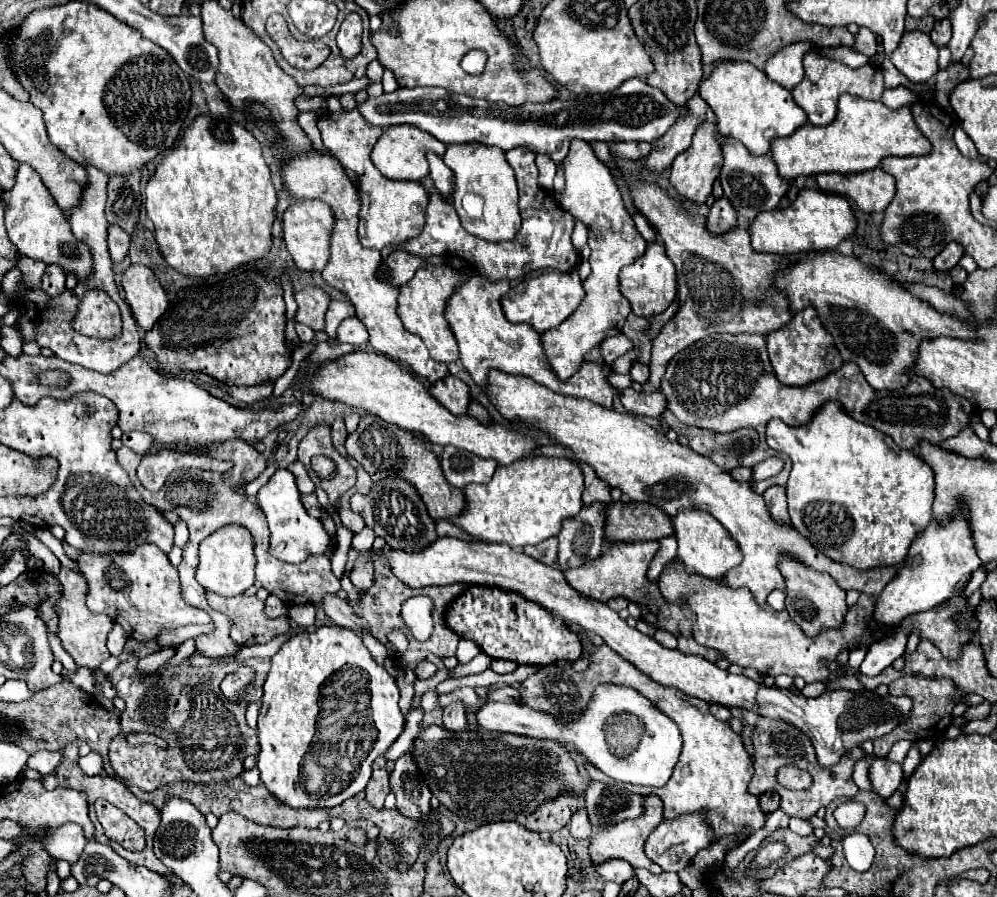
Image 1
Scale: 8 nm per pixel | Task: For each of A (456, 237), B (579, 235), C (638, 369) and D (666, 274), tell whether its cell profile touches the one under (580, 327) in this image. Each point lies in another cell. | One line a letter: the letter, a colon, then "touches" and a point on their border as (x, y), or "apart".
A: touches (563, 208)
B: touches (585, 227)
C: apart
D: touches (618, 275)

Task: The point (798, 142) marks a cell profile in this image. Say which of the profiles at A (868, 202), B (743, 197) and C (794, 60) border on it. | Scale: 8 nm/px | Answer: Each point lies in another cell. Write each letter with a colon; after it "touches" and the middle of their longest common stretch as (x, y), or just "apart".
A: touches (847, 173)
B: touches (777, 168)
C: apart

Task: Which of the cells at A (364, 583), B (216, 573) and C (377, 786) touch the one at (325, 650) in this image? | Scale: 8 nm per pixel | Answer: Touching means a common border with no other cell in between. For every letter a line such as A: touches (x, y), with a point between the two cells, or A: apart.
A: apart
B: apart
C: touches (371, 771)

